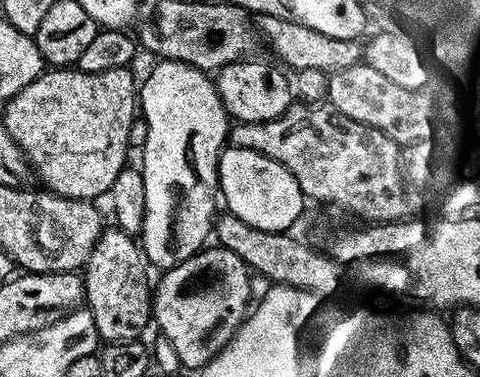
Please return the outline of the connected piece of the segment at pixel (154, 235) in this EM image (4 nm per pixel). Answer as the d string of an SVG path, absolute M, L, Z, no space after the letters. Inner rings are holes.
M175 59L157 61L150 77L139 87L139 111L146 121L147 139L140 152L146 207L139 246L148 262L160 269L179 265L206 246L215 222L213 195L218 194L217 160L227 143L231 116L217 95L217 86L206 72Z

